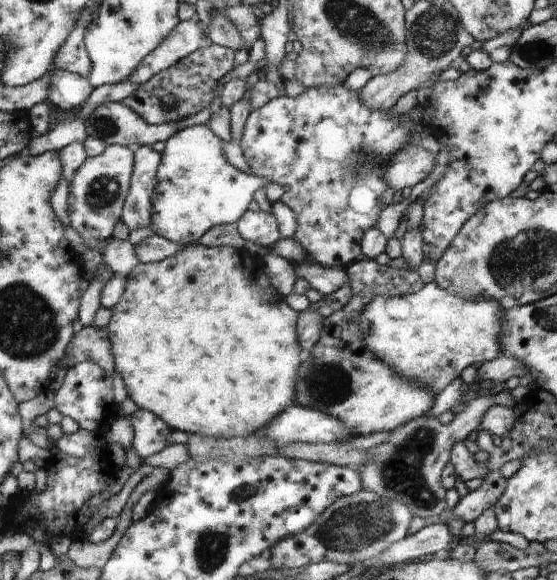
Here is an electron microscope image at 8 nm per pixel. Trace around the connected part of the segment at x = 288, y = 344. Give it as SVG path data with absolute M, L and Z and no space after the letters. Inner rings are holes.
M200 243L186 245L184 250L176 252L174 256L164 258L157 263L138 263L138 266L128 274L126 288L122 298L111 308L111 318L106 326L108 340L112 344L112 354L115 355L115 371L119 373L126 386L128 398L139 409L157 414L162 422L168 424L173 430L183 430L188 434L198 434L216 438L248 437L256 430L264 429L270 425L278 414L295 403L297 396L296 376L300 372L304 361L301 352L300 335L297 333L297 322L300 314L286 304L285 295L272 285L264 262L251 259L250 253L245 249L230 246L208 247Z

